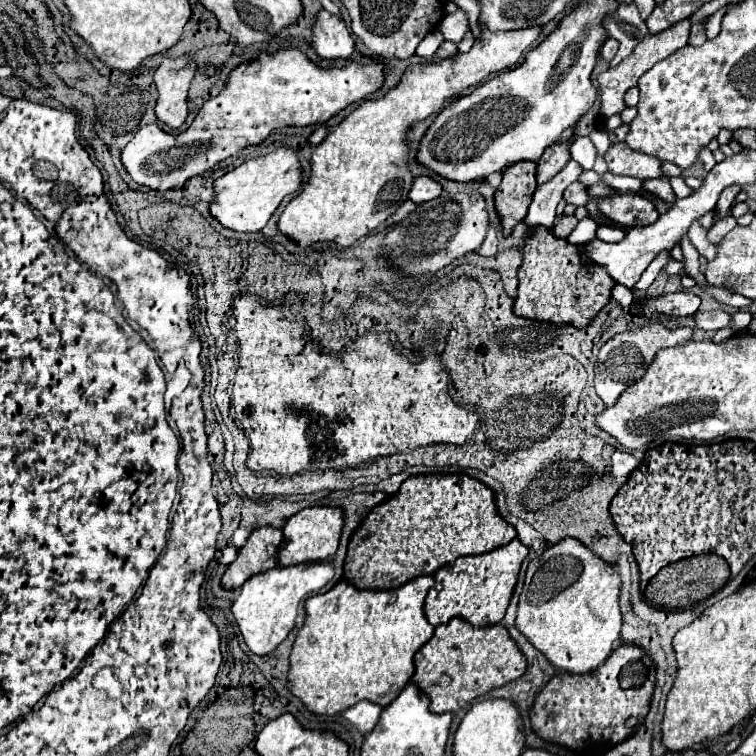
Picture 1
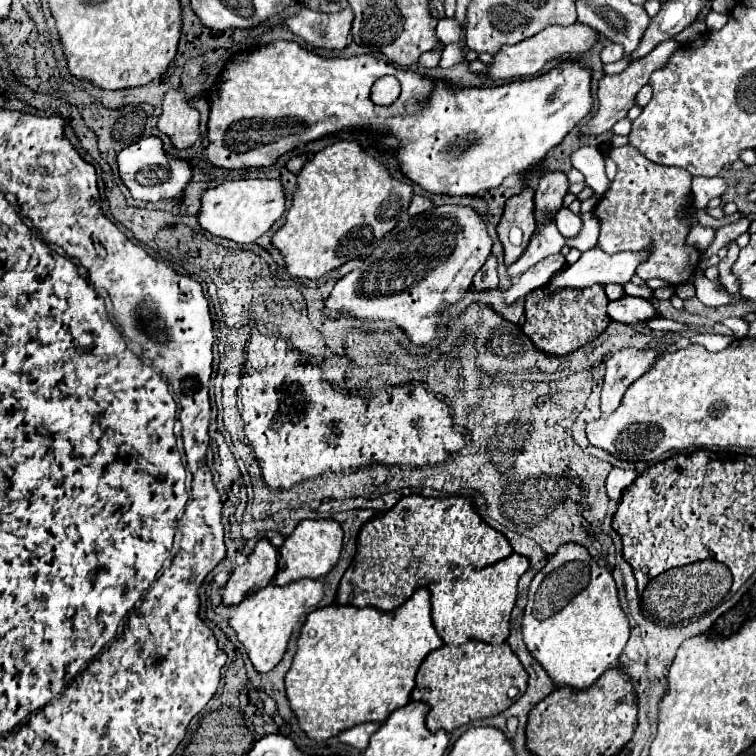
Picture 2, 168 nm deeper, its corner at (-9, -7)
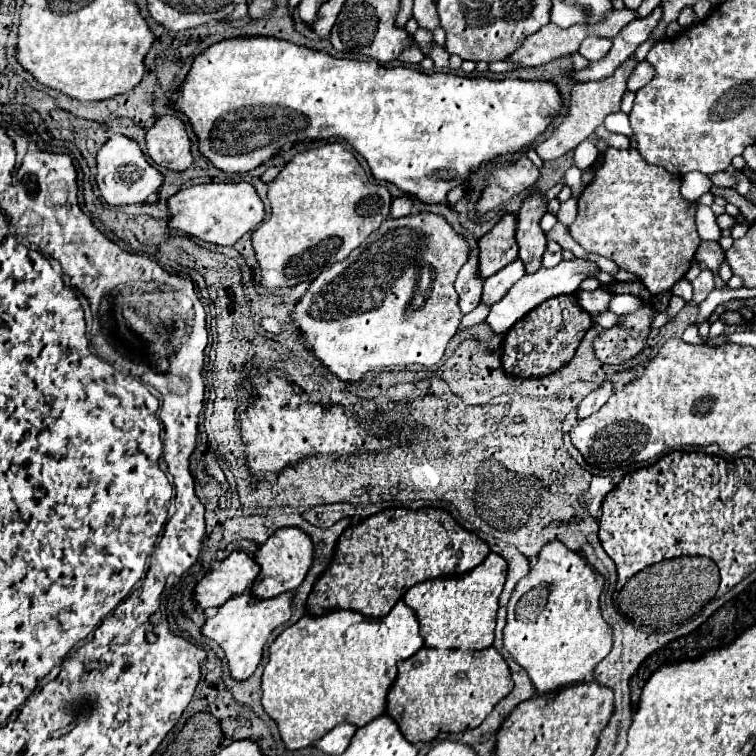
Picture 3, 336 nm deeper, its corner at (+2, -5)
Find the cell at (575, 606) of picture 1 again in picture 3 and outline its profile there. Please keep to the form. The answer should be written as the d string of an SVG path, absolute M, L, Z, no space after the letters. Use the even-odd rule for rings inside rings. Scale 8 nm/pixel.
M551 540L541 548L537 564L515 586L511 600L507 604L503 646L515 658L515 662L525 668L539 696L559 690L561 686L571 686L575 682L591 680L595 666L609 654L613 644L613 634L611 634L611 626L603 620L599 610L599 596L603 584L605 584L603 576L581 554L567 550L567 546L559 540Z

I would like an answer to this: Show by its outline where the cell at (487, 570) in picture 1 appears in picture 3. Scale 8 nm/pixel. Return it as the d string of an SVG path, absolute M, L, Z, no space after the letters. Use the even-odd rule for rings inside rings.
M489 554L475 570L457 578L437 578L415 584L403 596L403 602L415 612L419 632L427 648L483 650L493 644L497 600L505 584L505 558Z

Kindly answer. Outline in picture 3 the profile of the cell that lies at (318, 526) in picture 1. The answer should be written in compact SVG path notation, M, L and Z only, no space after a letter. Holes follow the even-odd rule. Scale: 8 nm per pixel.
M279 528L265 544L259 546L253 560L259 564L261 572L257 574L251 586L251 596L259 600L275 598L283 592L297 590L297 586L303 582L305 574L313 564L313 544L311 544L311 538L305 536L301 528Z

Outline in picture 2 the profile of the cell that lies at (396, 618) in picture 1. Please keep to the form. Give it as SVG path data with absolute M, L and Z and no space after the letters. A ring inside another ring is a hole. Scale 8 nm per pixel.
M418 588L402 606L390 612L378 608L356 608L330 604L308 614L298 638L298 652L286 674L286 696L298 716L300 728L314 740L326 740L362 722L384 722L394 710L410 700L414 676L420 662L444 640L430 620L430 590Z

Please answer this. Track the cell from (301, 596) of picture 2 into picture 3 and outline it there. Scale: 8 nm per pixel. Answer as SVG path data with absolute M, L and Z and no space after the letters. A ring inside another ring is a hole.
M245 592L241 596L227 600L223 606L217 608L215 616L205 620L205 624L201 626L201 634L221 646L227 658L231 678L247 680L255 672L255 668L261 662L263 648L269 640L269 634L291 618L291 598L293 594L285 592L273 600L257 600L249 592Z

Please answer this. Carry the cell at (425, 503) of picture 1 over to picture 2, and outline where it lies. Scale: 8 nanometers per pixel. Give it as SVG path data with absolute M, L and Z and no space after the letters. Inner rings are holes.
M418 494L404 496L394 508L384 514L374 516L364 524L356 544L354 570L346 570L336 602L348 606L374 606L378 610L394 610L404 604L414 590L420 586L428 586L434 580L454 580L459 578L468 567L483 568L496 564L498 560L512 554L512 546L508 538L488 526L478 514L470 496L446 496L446 498L424 498Z

